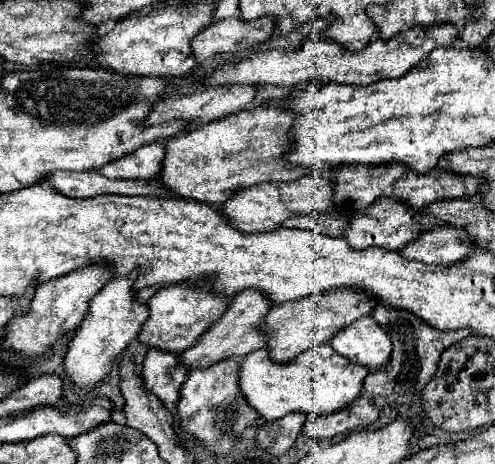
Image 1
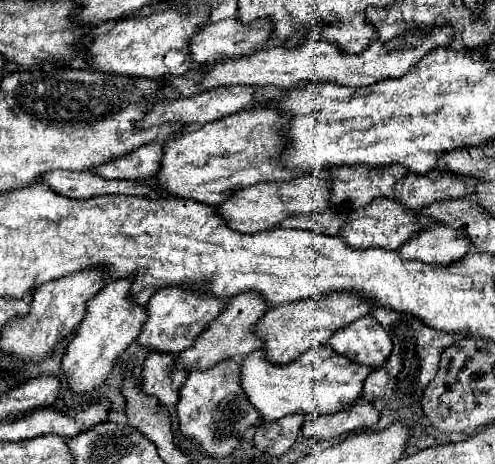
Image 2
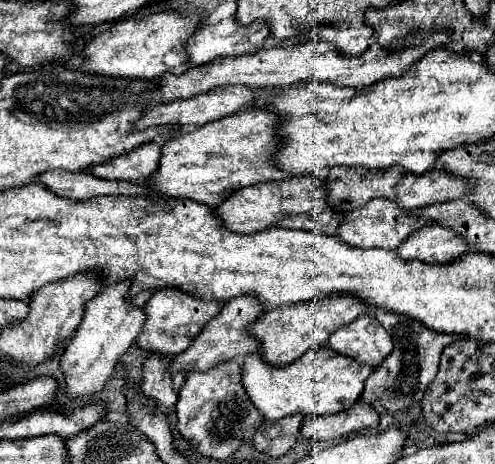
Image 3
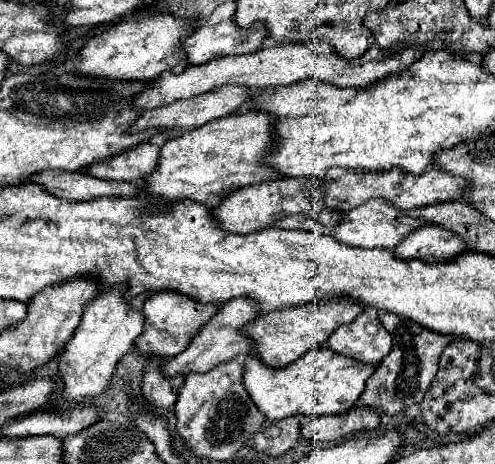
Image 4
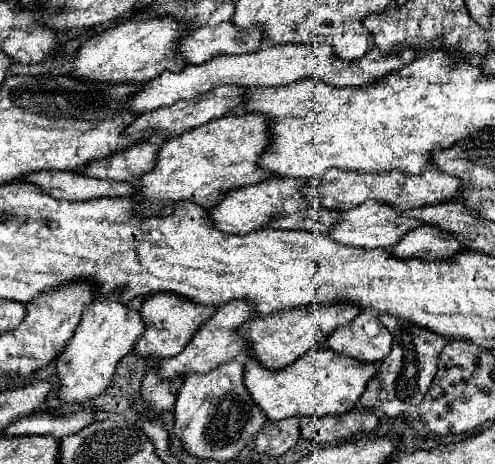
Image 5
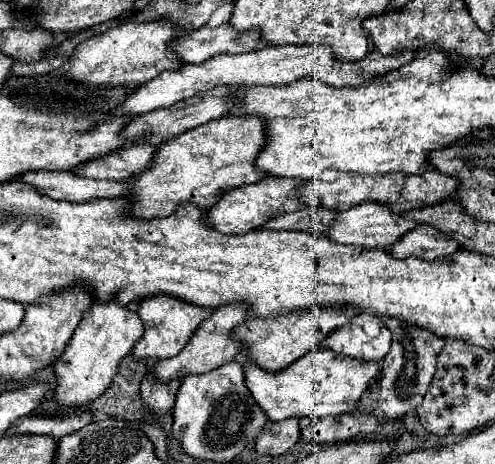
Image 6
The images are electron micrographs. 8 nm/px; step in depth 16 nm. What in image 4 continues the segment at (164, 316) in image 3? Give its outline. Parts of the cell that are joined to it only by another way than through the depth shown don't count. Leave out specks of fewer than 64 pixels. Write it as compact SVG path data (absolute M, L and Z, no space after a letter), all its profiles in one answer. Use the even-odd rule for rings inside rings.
M160 290L146 300L142 312L146 316L146 328L138 336L136 346L140 352L148 356L162 356L162 358L172 358L180 354L182 350L188 348L192 338L200 332L200 328L218 312L218 304L210 302L198 302L186 294L180 294L176 290Z

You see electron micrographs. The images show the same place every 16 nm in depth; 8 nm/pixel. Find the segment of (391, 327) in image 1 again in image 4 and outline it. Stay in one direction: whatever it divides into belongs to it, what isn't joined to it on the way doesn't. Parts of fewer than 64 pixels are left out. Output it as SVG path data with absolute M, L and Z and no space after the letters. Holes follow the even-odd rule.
M378 312L378 320L392 334L394 348L366 382L366 390L362 392L362 402L370 408L376 408L378 412L386 412L394 416L402 410L408 410L414 404L420 404L420 400L428 390L428 384L434 380L438 372L440 352L454 338L432 332L420 324L414 324L412 320L402 320L402 316L390 312Z

